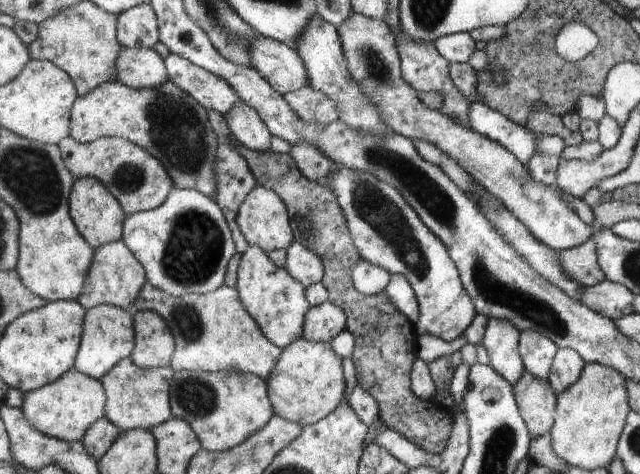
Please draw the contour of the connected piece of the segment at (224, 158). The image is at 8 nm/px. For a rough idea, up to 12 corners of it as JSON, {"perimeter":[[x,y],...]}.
{"perimeter":[[209,111],[217,135],[217,197],[237,252],[251,246],[237,218],[258,181],[231,141],[226,117]]}

